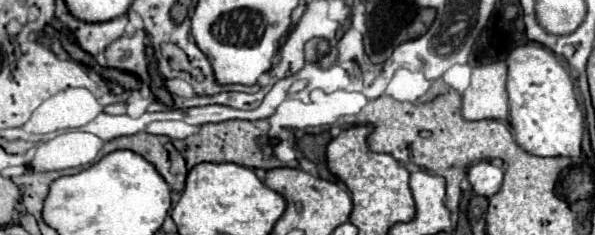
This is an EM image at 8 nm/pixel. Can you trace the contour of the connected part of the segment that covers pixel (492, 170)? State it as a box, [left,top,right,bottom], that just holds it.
[468,161,504,197]

